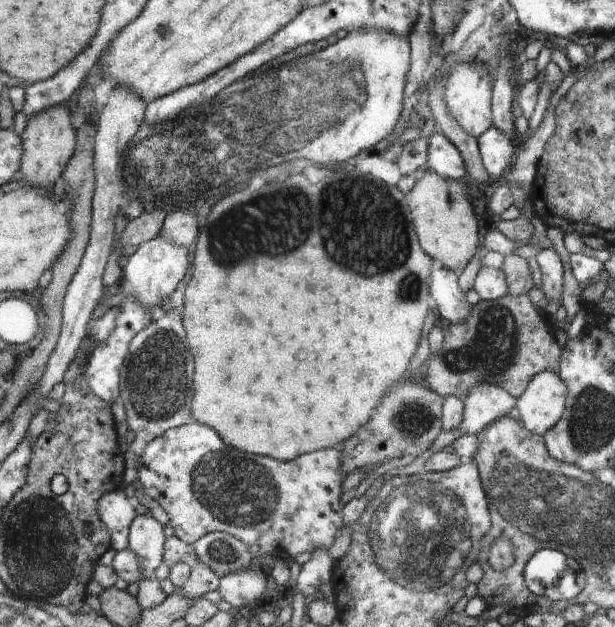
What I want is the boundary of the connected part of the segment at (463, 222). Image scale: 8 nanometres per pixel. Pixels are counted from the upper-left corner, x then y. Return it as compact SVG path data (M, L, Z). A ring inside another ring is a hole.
M424 169L418 174L418 181L409 192L410 207L413 212L415 230L418 232L418 239L421 240L421 247L434 259L438 259L440 265L460 273L472 261L474 254L478 251L478 223L474 217L474 211L466 199L468 183L464 180L451 180L443 178L437 172Z

